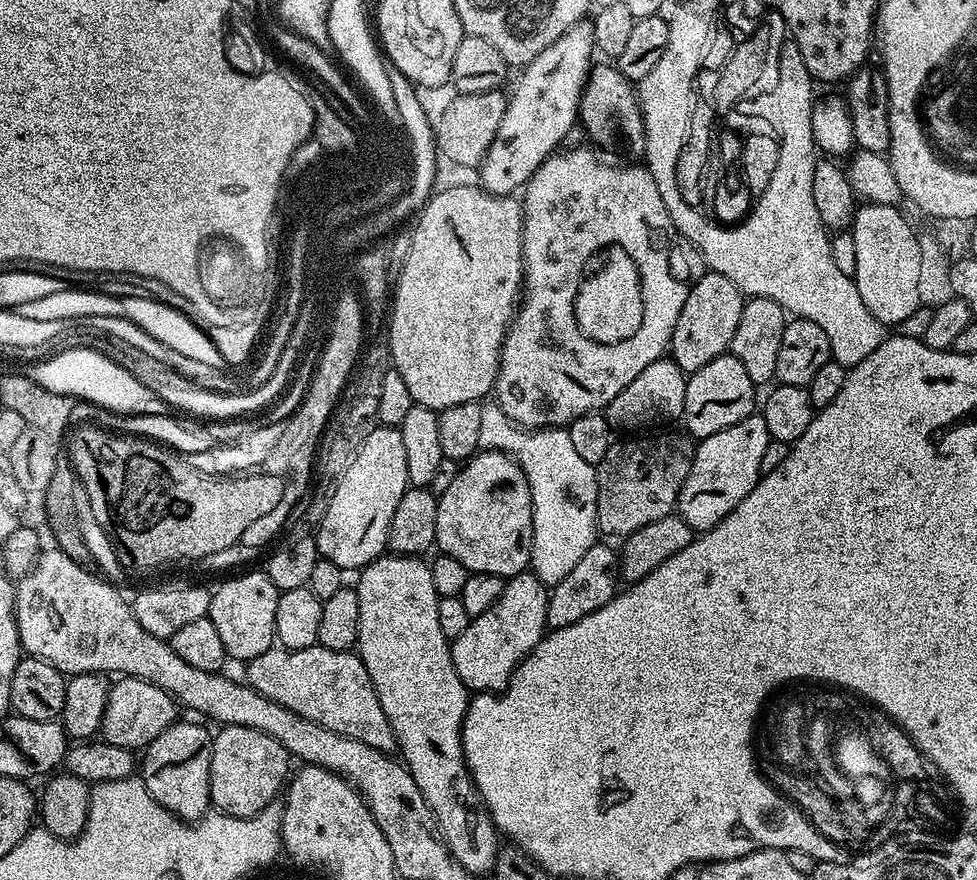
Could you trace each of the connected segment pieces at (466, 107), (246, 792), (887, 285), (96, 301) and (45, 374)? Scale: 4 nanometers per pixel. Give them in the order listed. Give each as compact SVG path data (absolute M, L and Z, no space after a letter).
M488 88L485 92L464 92L456 96L440 112L440 117L435 117L434 131L436 133L436 151L441 157L453 160L456 164L479 165L480 160L486 154L490 142L494 142L494 134L498 130L498 122L502 120L502 114L506 112L508 96L500 93L496 88Z
M230 724L219 731L213 735L210 754L210 798L213 805L228 816L257 816L277 799L279 792L281 795L290 776L290 753L278 738L270 738L270 734L250 726Z
M866 202L857 207L850 225L855 250L853 280L866 308L885 326L898 326L921 307L918 294L921 260L918 234L900 210L891 204Z
M60 286L42 298L34 298L34 302L26 302L23 304L22 310L26 314L26 318L38 318L38 322L71 322L74 320L92 320L93 318L100 322L124 320L123 322L146 330L146 334L150 334L150 338L158 338L158 342L162 342L162 346L170 346L170 350L175 350L177 354L186 354L186 358L195 358L198 362L202 362L202 365L223 369L226 364L222 354L218 352L218 348L214 346L214 342L211 341L206 332L203 332L197 324L180 310L150 295L111 296L106 290L97 290L91 293L84 291L82 288Z
M75 348L57 356L40 358L32 369L27 369L26 375L34 382L38 382L38 386L46 386L46 390L54 390L54 394L88 400L96 405L97 409L105 412L126 416L167 415L170 410L167 402L141 384L138 378L134 378L130 370L122 370L122 366L98 354L93 348Z

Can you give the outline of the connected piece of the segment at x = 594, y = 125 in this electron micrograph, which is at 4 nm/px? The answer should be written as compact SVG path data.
M614 66L593 67L580 95L578 120L588 131L591 143L600 148L629 148L636 154L644 150L644 119L640 113L640 101L634 91L633 81L626 79Z

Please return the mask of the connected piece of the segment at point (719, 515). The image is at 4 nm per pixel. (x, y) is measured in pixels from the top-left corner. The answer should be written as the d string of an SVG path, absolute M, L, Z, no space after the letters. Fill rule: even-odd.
M753 414L742 418L742 422L734 422L734 426L726 426L726 430L718 430L718 434L703 437L695 445L690 474L686 474L686 482L675 506L675 511L690 525L693 533L709 532L718 522L722 522L722 518L726 518L726 514L730 514L730 510L734 510L734 506L738 506L738 502L742 502L742 498L746 498L746 494L750 494L750 490L754 490L762 475L762 454L766 454L769 439L763 415Z

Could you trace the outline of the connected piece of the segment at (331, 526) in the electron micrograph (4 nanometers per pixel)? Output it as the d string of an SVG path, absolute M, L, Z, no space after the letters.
M377 426L368 435L366 442L362 442L354 462L350 462L346 474L342 474L342 478L336 483L334 494L319 517L320 529L314 532L314 539L321 557L345 570L363 570L372 561L385 555L388 548L390 518L394 518L394 510L398 510L398 502L402 502L402 494L408 487L410 485L406 474L406 445L402 442L399 427Z

